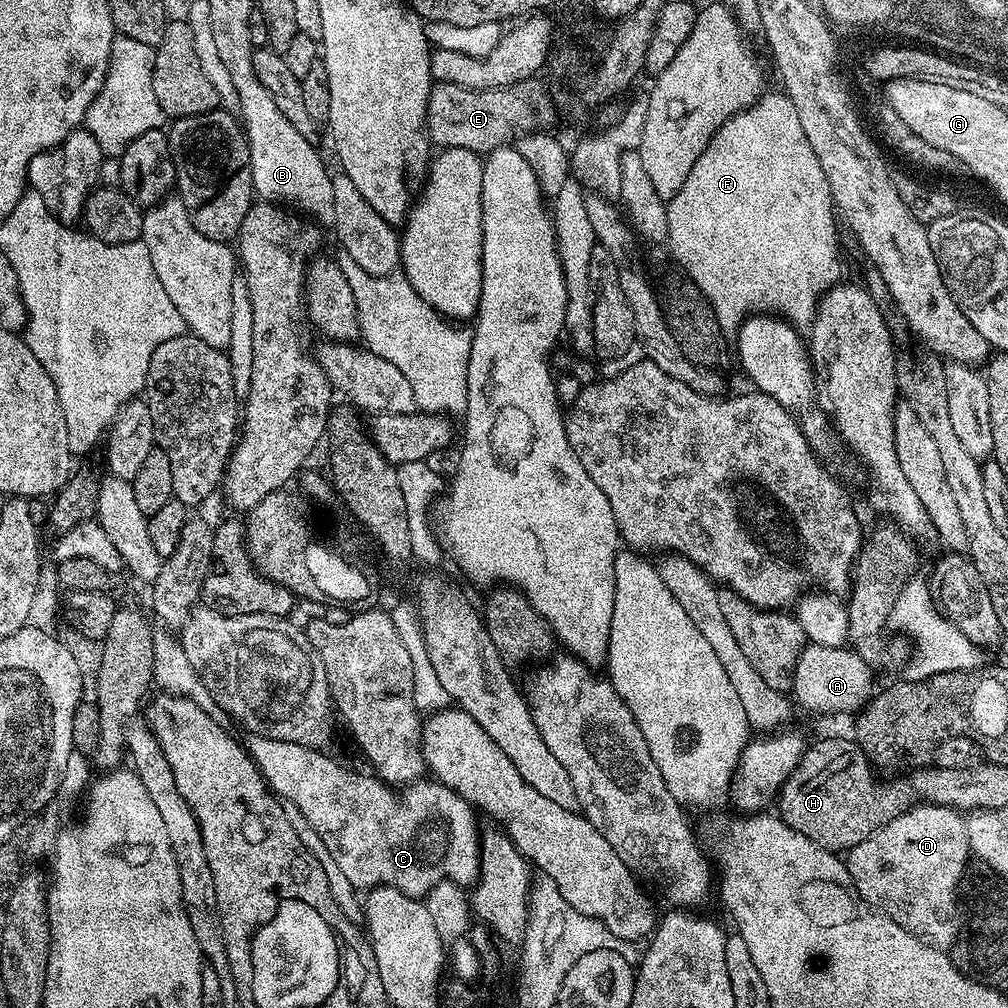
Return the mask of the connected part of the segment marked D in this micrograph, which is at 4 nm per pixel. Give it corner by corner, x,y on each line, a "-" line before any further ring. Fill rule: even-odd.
920,802
865,836
858,846
846,852
848,873
863,900
879,912
885,912
894,922
898,922
898,926
910,930
910,934
921,936
928,943
945,950
951,949
958,931
956,900
958,904
958,889
970,861
964,822
965,817
947,804

